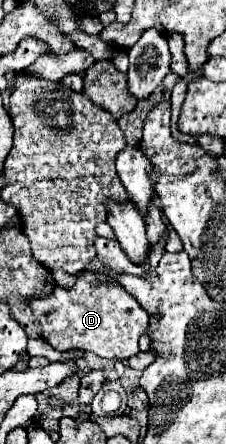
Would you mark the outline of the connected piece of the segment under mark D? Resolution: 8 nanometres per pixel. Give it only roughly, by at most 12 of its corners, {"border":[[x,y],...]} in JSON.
{"border":[[81,274],[29,300],[61,352],[139,354],[149,314],[119,284]]}

